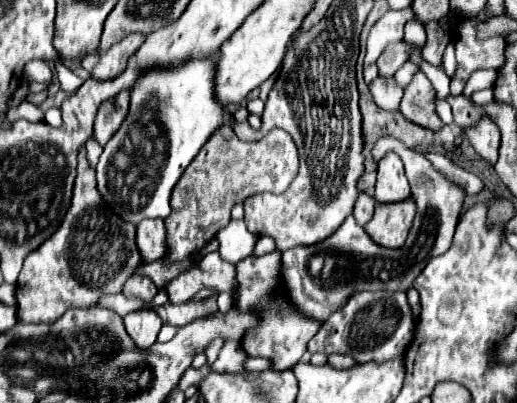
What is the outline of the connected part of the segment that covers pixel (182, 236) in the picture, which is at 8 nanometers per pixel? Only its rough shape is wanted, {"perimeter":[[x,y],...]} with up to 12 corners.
{"perimeter":[[217,129],[173,189],[167,261],[197,255],[231,207],[283,193],[297,147]]}

